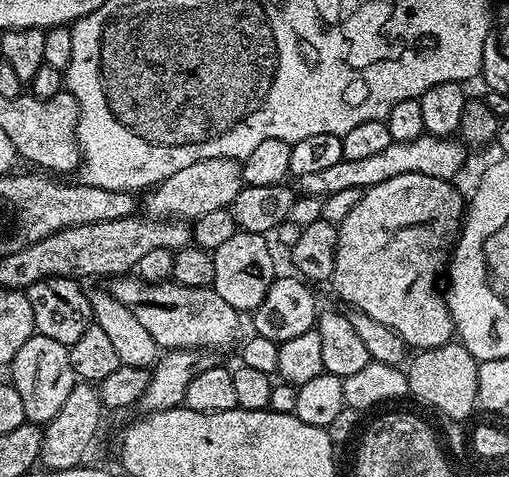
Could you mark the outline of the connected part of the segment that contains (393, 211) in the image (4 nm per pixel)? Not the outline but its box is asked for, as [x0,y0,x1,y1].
[331,173,467,351]

